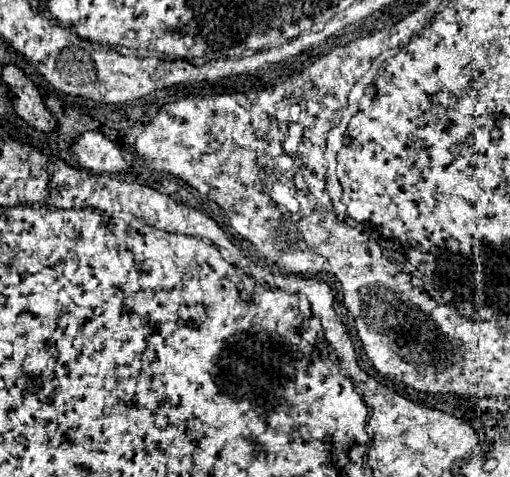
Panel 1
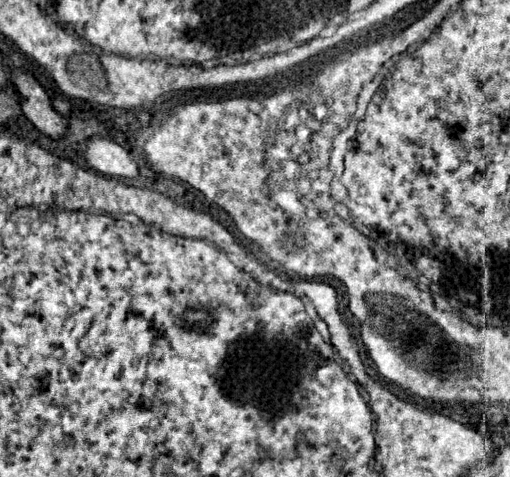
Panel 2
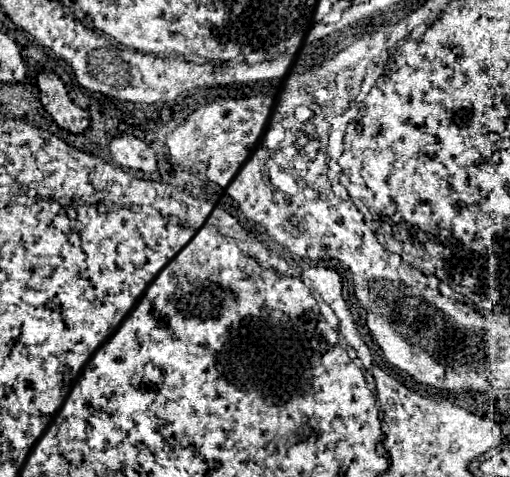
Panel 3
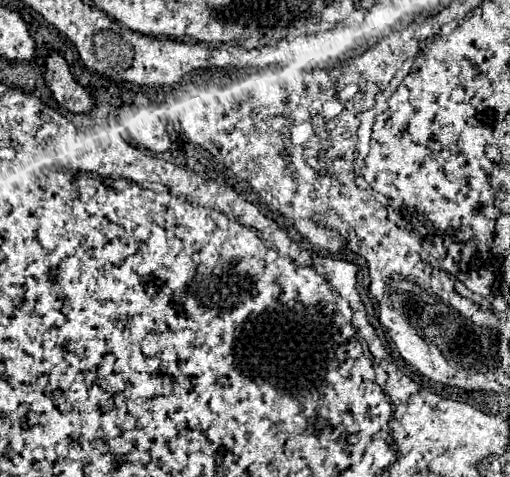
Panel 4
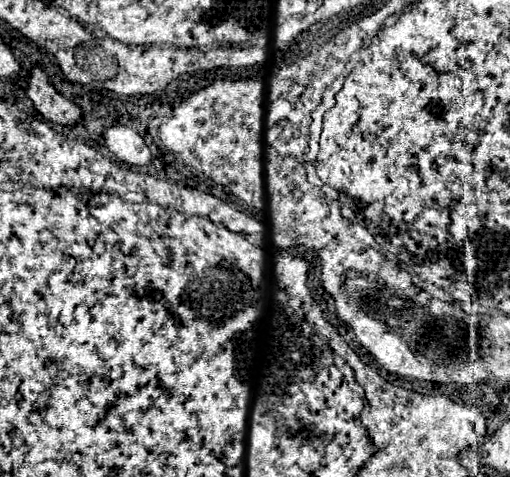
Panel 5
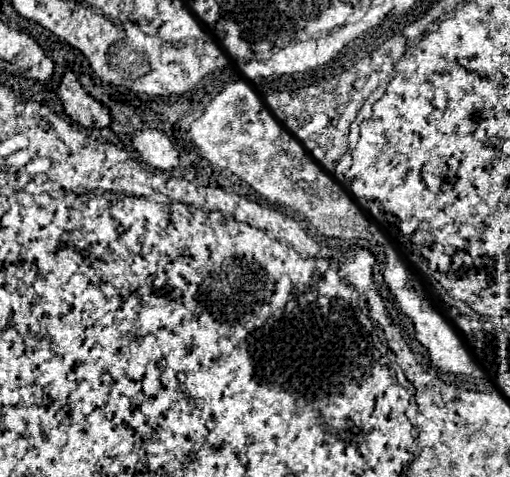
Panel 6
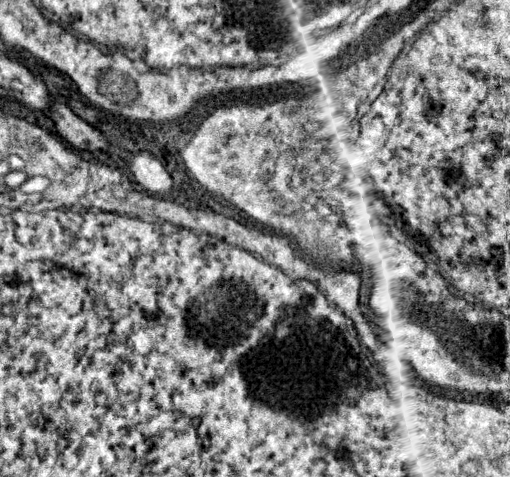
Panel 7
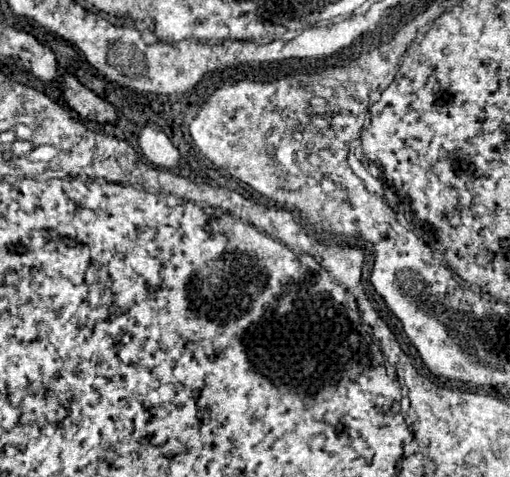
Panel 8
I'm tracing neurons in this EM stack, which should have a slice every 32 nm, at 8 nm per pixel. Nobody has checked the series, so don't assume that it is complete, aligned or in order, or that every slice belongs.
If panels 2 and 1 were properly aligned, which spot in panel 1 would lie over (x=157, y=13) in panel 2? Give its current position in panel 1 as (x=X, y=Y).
(x=149, y=10)

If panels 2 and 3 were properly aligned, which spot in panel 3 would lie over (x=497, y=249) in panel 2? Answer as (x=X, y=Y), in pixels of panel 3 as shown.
(x=503, y=235)

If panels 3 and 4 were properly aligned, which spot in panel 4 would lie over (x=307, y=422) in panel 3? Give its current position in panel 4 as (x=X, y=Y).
(x=318, y=414)

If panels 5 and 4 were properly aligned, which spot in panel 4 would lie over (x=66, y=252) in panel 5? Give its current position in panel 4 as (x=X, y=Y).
(x=80, y=237)

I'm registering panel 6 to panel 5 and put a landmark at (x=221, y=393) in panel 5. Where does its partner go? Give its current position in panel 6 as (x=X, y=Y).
(x=239, y=392)

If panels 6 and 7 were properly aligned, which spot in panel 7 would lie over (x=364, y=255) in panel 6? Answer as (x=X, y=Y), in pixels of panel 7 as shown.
(x=350, y=280)

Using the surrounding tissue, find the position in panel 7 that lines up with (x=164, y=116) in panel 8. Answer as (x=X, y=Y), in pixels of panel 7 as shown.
(x=157, y=144)

